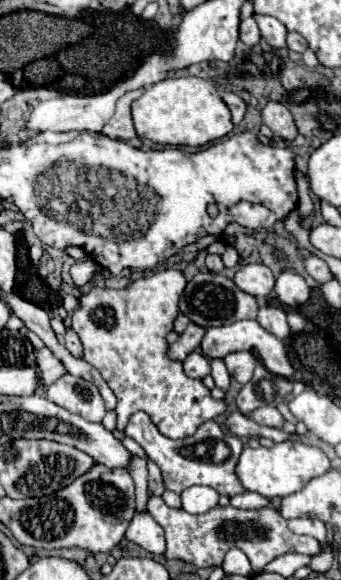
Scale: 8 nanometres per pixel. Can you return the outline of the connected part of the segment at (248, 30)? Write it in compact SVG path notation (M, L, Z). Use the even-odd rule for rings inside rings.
M252 16L244 18L240 22L240 40L246 46L254 46L254 44L260 42L260 30L258 30L258 24L256 24L256 20Z

